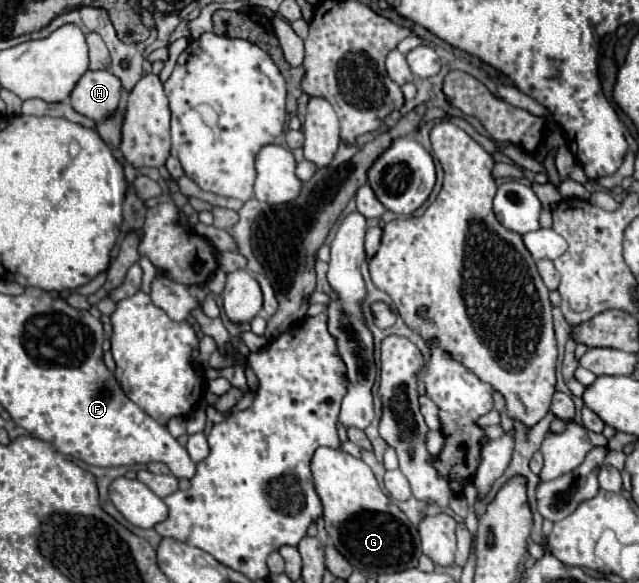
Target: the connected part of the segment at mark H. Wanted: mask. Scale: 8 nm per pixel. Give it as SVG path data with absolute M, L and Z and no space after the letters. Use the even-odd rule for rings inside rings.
M88 70L76 82L70 104L76 112L100 122L112 116L120 106L120 80L106 70Z

